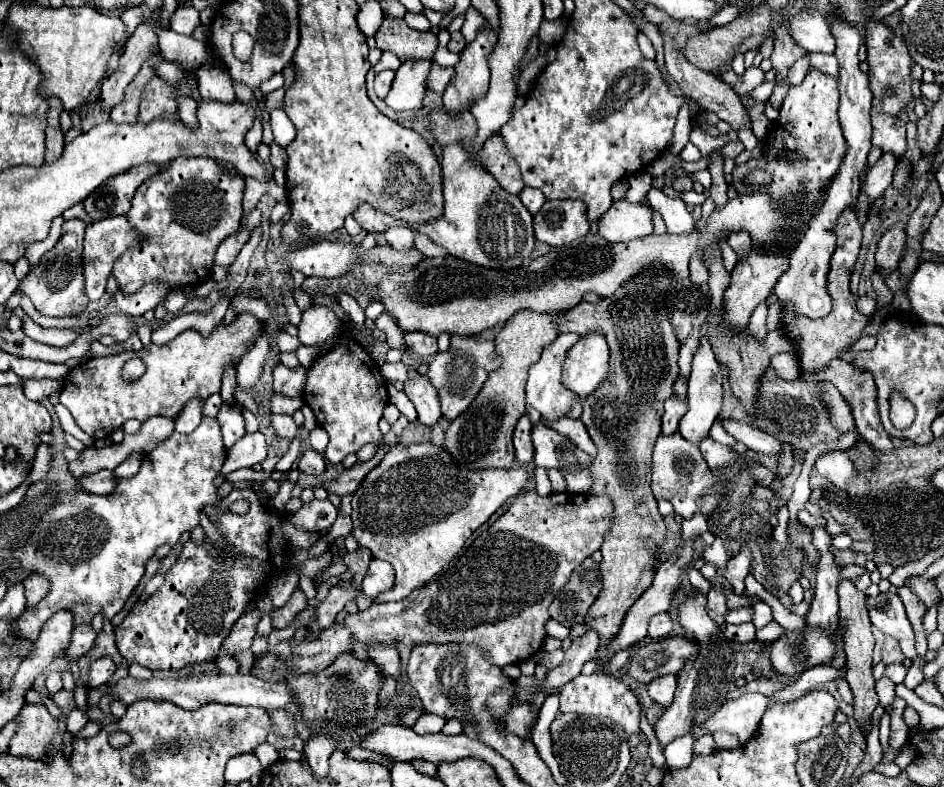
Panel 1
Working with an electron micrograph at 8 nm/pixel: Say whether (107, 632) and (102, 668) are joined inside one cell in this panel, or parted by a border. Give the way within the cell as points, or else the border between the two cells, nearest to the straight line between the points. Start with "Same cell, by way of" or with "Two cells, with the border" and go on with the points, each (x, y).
Two cells, with the border (84, 681), (87, 680), (87, 670), (89, 664), (92, 664), (96, 659), (99, 659), (100, 657), (111, 657), (117, 669)

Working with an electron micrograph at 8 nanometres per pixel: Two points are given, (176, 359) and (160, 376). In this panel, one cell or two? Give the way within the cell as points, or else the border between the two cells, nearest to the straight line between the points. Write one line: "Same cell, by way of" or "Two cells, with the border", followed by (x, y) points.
Same cell, by way of (158, 371)

